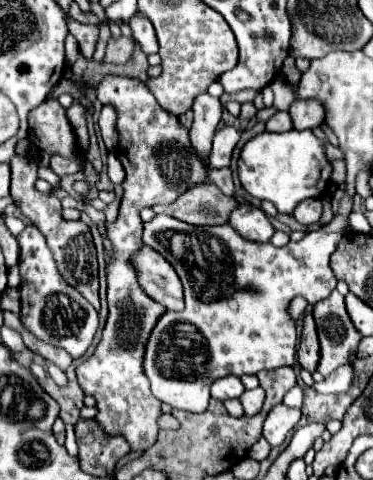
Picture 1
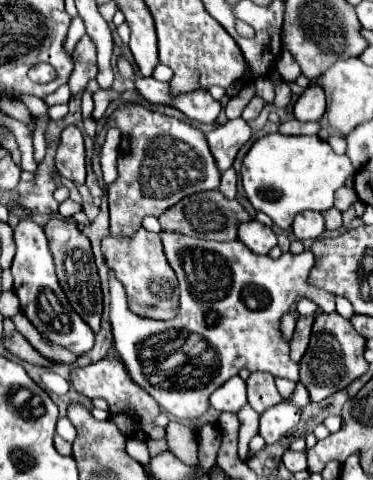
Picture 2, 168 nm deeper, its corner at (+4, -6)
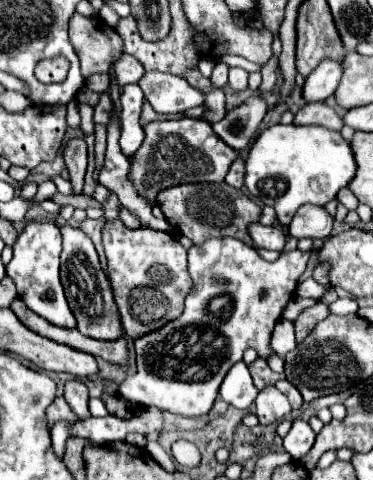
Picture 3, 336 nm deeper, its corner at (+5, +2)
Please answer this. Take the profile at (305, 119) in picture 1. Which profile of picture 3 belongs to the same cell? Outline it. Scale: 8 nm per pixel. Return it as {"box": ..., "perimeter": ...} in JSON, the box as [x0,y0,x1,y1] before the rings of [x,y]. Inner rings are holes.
{"box":[302,60,342,102],"perimeter":[[[324,60],[318,68],[306,78],[302,88],[302,98],[306,102],[324,102],[334,94],[338,82],[342,78],[342,68],[338,60]]]}

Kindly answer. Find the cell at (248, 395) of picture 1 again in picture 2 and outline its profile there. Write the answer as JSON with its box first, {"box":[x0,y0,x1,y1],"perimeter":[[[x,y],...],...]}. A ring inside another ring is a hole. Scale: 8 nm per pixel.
{"box":[237,404,259,458],"perimeter":[[[247,404],[237,416],[239,416],[239,422],[241,422],[241,430],[239,430],[239,458],[245,458],[247,452],[249,452],[249,440],[257,434],[259,414]]]}

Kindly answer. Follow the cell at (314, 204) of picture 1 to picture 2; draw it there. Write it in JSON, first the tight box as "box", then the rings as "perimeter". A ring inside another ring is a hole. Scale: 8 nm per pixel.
{"box":[291,210,325,240],"perimeter":[[[309,210],[297,214],[291,228],[297,240],[317,240],[325,232],[325,220],[321,214]]]}

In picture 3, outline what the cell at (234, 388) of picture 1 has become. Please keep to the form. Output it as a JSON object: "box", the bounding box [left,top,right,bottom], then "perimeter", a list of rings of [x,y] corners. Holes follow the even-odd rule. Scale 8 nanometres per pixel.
{"box":[220,362,258,410],"perimeter":[[[244,362],[234,364],[220,386],[220,398],[234,408],[248,410],[248,406],[254,402],[256,396],[258,396],[258,390],[252,384],[248,366]]]}

